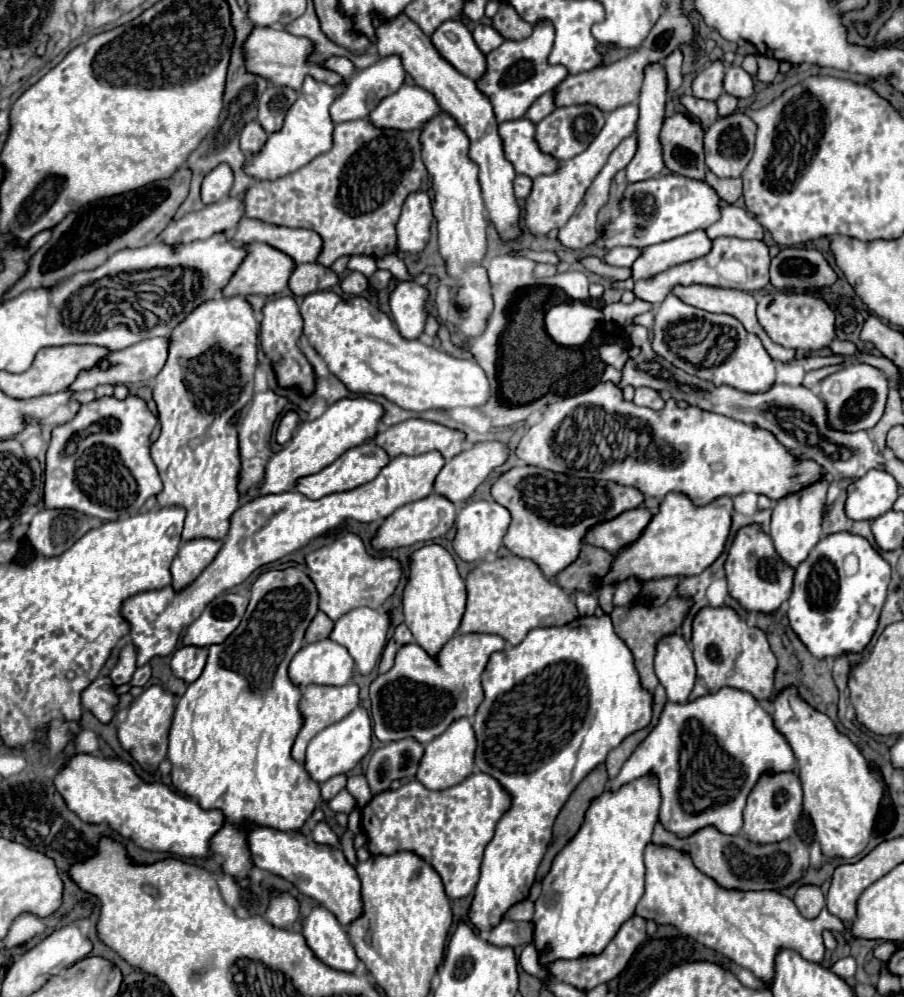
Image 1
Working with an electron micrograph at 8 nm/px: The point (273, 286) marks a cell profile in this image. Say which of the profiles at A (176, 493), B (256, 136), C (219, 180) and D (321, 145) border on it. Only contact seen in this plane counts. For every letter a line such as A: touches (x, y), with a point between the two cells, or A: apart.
A: touches (233, 295)
B: apart
C: apart
D: apart

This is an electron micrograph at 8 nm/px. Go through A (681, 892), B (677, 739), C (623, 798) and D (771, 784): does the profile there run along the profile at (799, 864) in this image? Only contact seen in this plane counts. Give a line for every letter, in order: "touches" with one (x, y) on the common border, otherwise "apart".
A: touches (710, 875)
B: touches (696, 830)
C: touches (653, 830)
D: touches (762, 843)

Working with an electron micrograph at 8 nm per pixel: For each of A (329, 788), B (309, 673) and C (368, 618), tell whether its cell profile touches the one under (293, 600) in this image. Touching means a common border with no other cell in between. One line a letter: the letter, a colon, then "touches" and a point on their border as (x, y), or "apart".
A: touches (319, 794)
B: touches (287, 669)
C: apart

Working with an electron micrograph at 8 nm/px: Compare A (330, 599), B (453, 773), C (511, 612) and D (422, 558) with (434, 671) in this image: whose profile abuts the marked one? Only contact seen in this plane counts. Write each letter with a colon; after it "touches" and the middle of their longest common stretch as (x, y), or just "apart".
A: apart
B: touches (447, 727)
C: touches (484, 632)
D: touches (428, 651)

